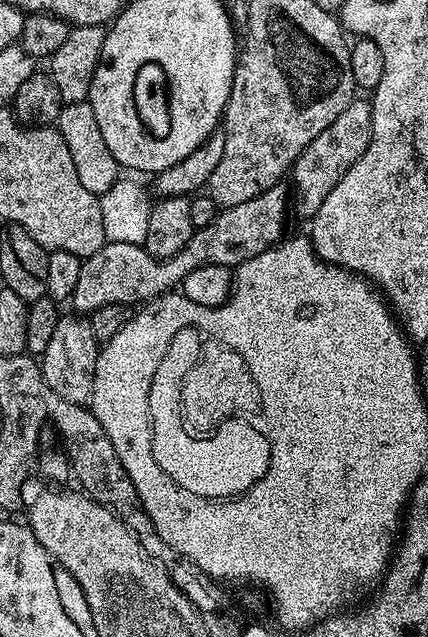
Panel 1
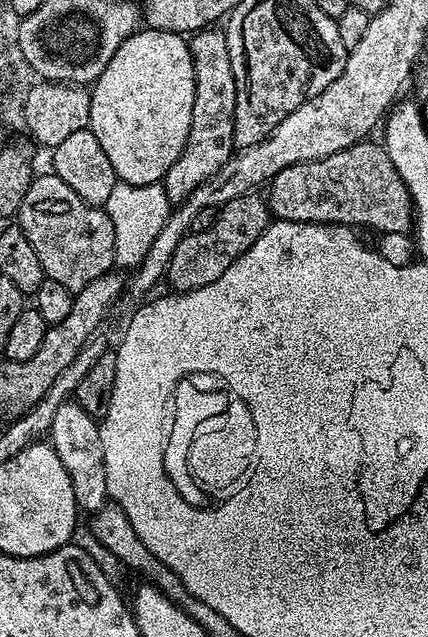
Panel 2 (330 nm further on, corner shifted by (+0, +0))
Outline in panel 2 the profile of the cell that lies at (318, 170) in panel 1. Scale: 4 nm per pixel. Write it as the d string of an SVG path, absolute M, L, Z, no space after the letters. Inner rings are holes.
M260 194L239 196L226 202L217 211L214 226L205 232L189 231L183 236L170 258L170 266L166 277L167 283L173 284L176 292L189 292L198 290L198 286L206 286L218 278L229 268L262 233L267 230L270 223L270 213L267 199Z

